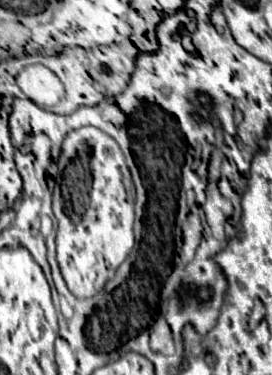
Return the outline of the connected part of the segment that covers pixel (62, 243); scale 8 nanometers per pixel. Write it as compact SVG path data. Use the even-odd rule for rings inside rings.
M80 127L70 131L62 141L62 153L58 157L58 177L54 187L54 215L58 217L58 237L56 251L62 277L68 289L76 297L94 297L106 281L110 281L118 265L128 257L134 248L134 199L136 189L124 161L118 143L98 127Z

